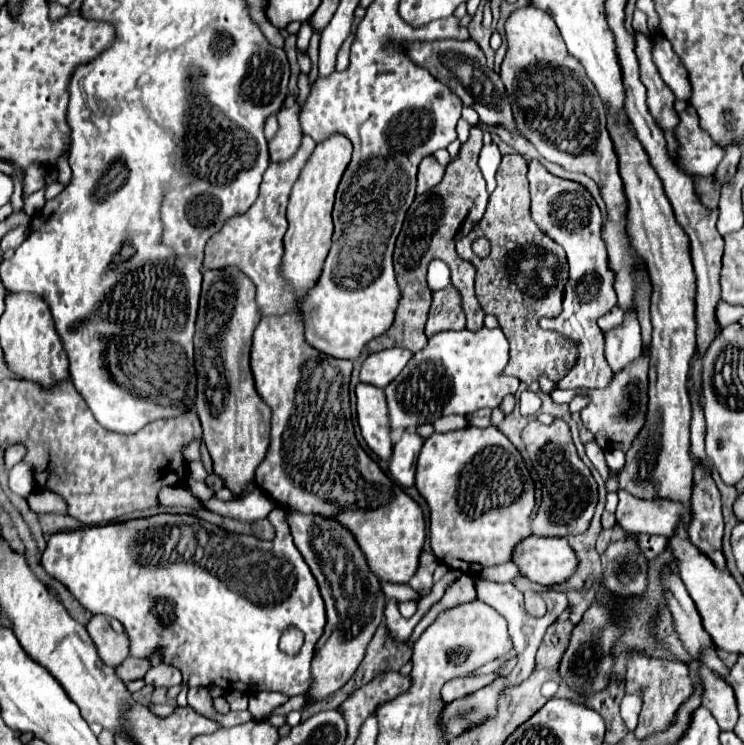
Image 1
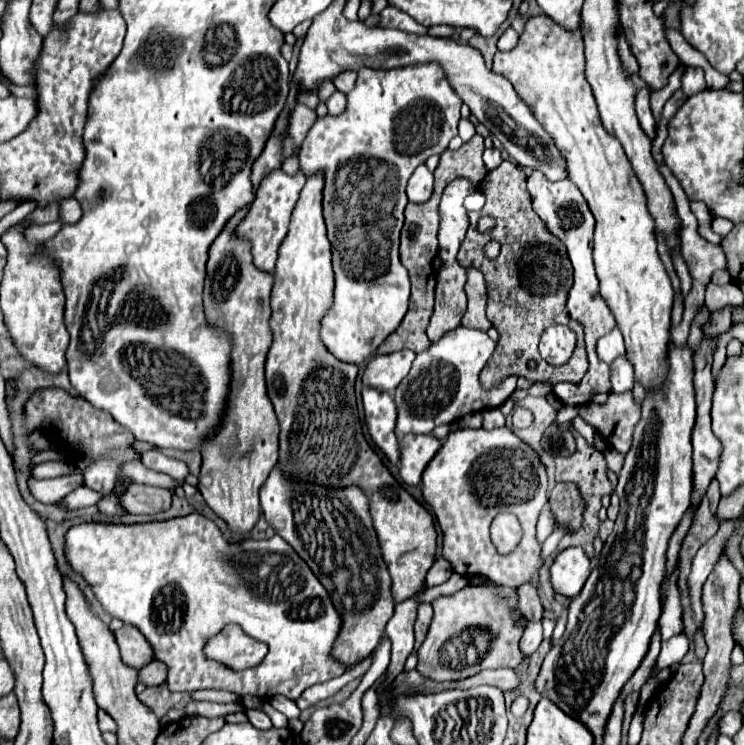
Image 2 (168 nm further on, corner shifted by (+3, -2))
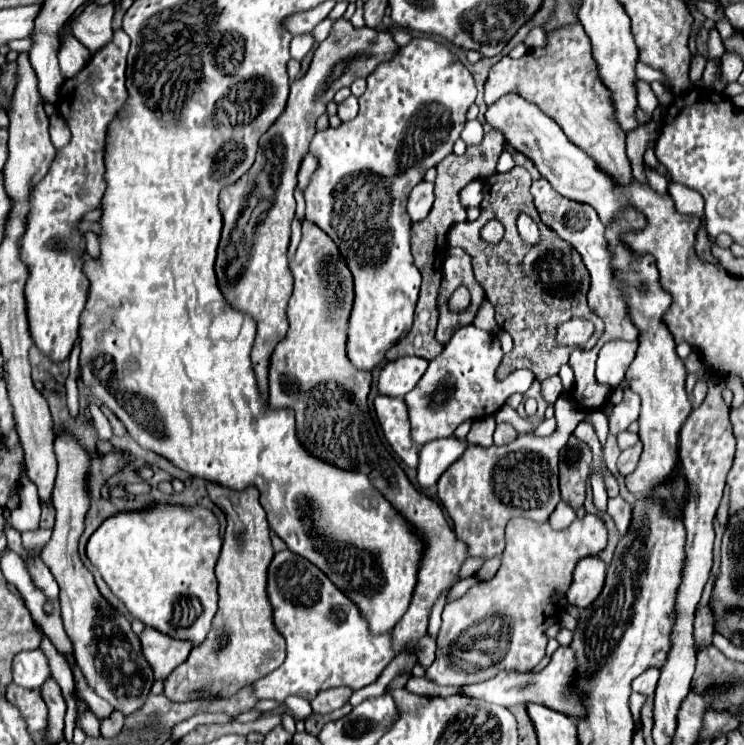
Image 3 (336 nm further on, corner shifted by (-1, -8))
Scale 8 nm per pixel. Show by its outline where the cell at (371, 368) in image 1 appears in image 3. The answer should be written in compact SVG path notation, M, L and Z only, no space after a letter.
M404 356L404 358L388 362L380 370L378 392L384 396L402 398L416 386L416 382L426 372L426 366L428 366L428 360L418 356Z

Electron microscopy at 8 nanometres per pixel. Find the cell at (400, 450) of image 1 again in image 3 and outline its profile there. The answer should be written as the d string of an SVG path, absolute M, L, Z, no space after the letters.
M438 438L420 446L420 462L418 462L418 484L420 488L430 488L438 482L442 472L454 464L462 452L466 450L466 442L450 438Z

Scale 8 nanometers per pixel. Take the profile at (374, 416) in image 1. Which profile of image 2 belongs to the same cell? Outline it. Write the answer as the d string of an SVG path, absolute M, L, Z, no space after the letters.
M364 386L362 404L366 414L366 424L374 444L388 456L392 464L398 464L400 448L398 448L398 438L394 434L398 410L396 410L392 394Z

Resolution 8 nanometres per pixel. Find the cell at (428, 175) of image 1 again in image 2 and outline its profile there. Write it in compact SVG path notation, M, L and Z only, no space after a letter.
M422 164L414 170L414 174L410 176L408 180L408 186L406 186L406 196L408 196L408 202L426 202L432 194L432 186L434 186L434 176L432 172Z

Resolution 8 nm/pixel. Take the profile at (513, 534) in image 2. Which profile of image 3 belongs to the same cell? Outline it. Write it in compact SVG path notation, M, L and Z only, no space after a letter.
M586 514L582 520L574 520L566 530L552 530L548 522L536 524L526 518L514 518L506 524L506 548L502 554L502 566L492 580L472 586L462 598L446 604L442 612L442 628L438 632L436 660L426 668L426 678L442 686L466 686L488 678L494 678L502 670L530 672L534 670L546 654L546 634L544 630L558 622L558 608L550 604L554 590L566 592L572 580L572 570L576 562L584 556L596 556L606 546L606 528L598 516Z

